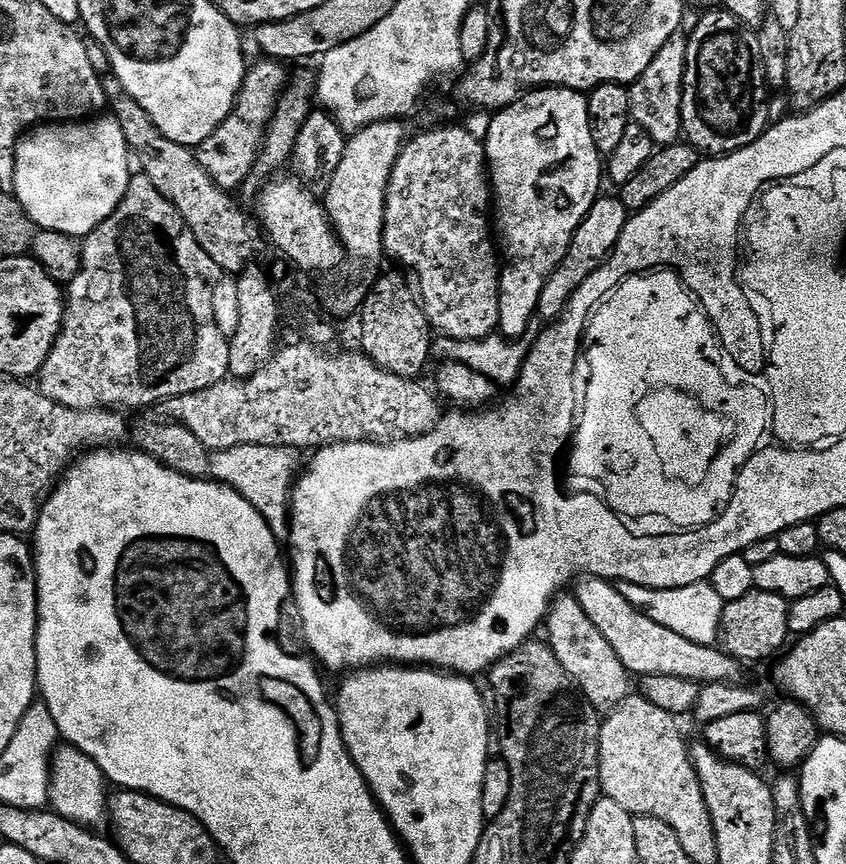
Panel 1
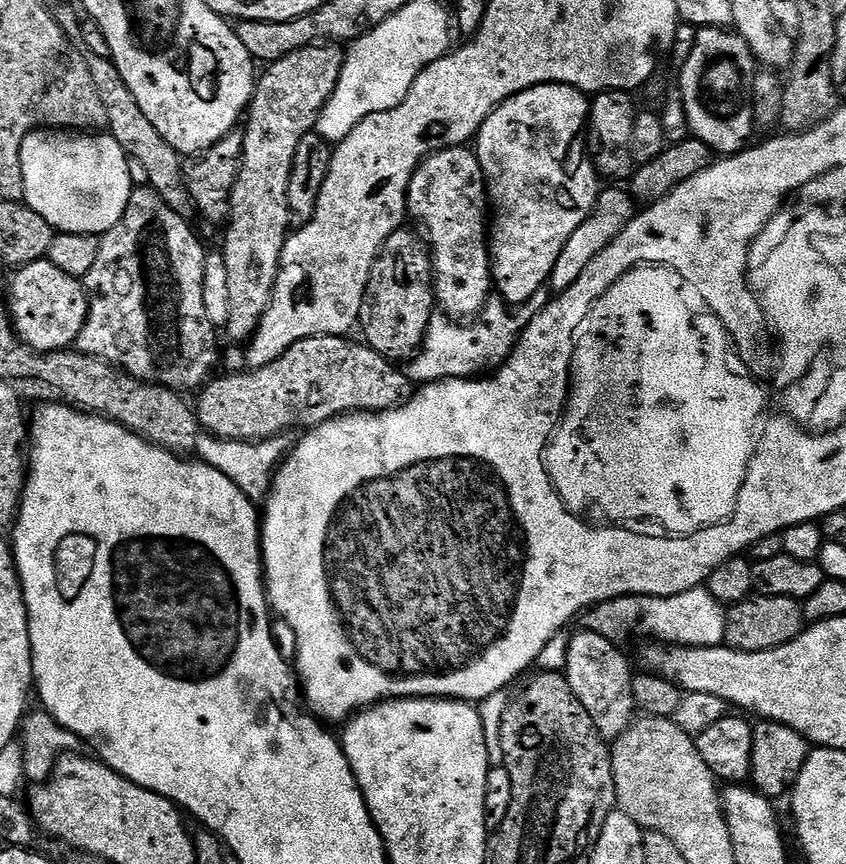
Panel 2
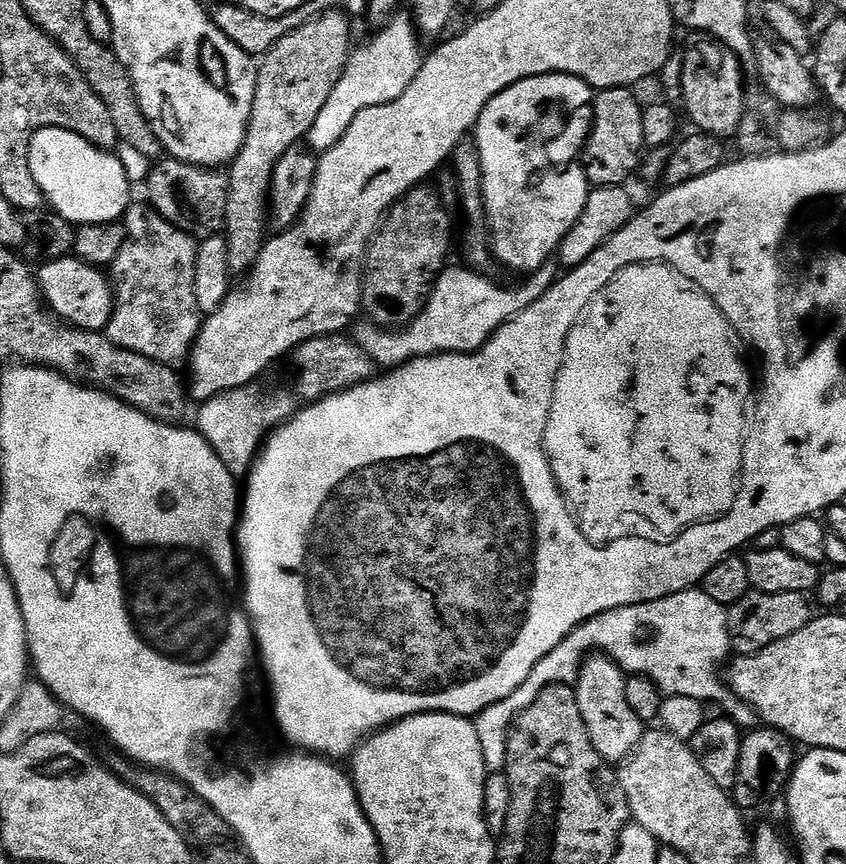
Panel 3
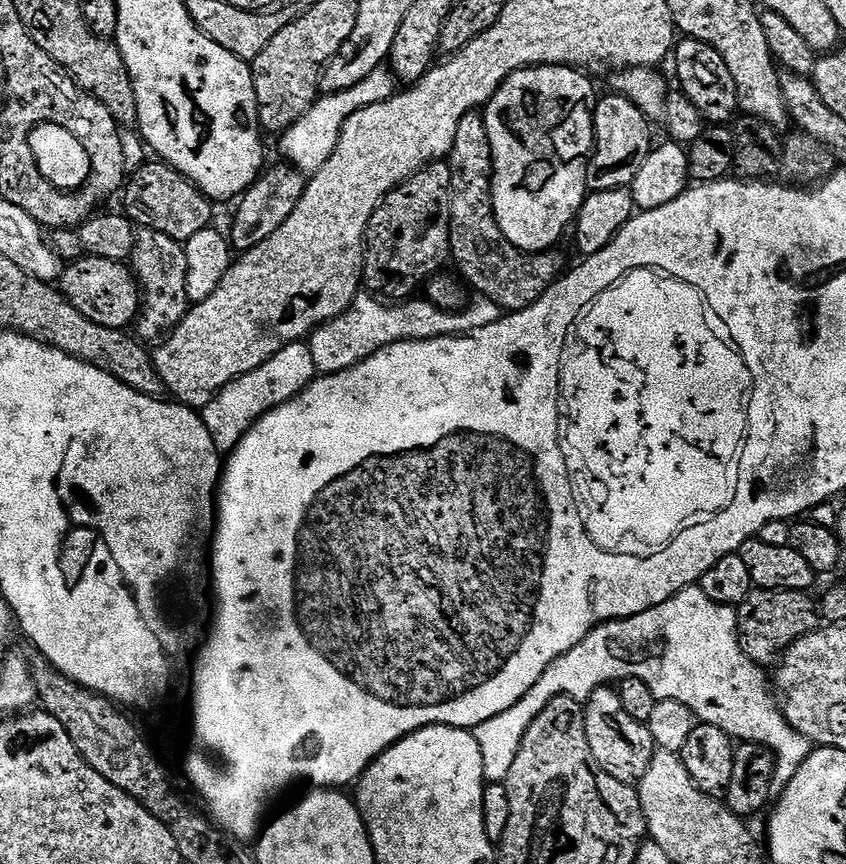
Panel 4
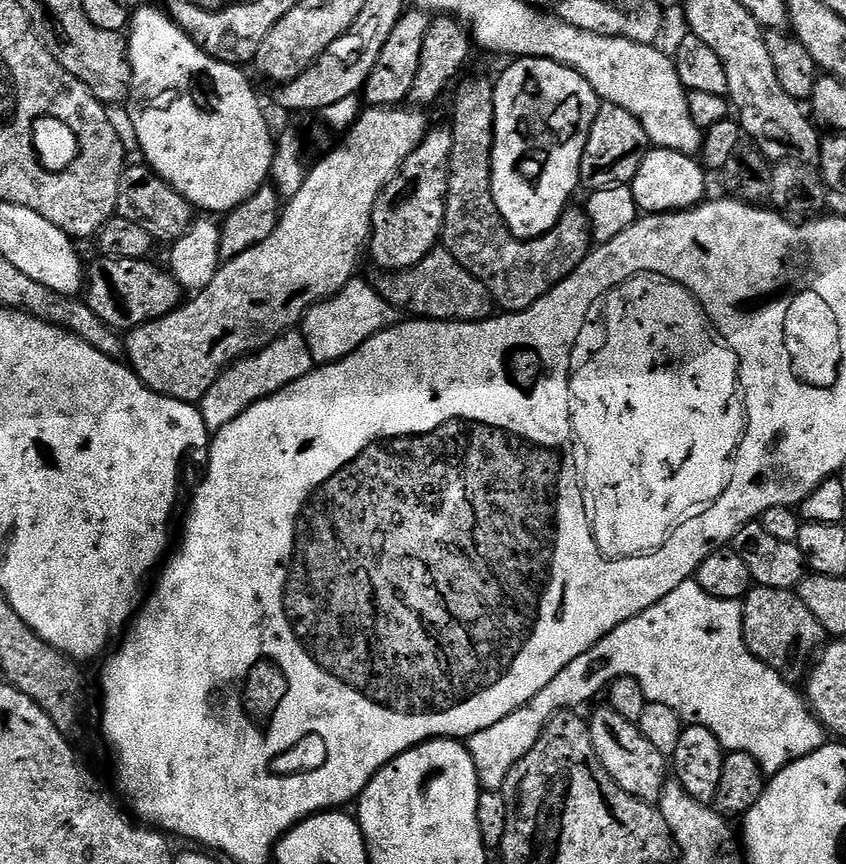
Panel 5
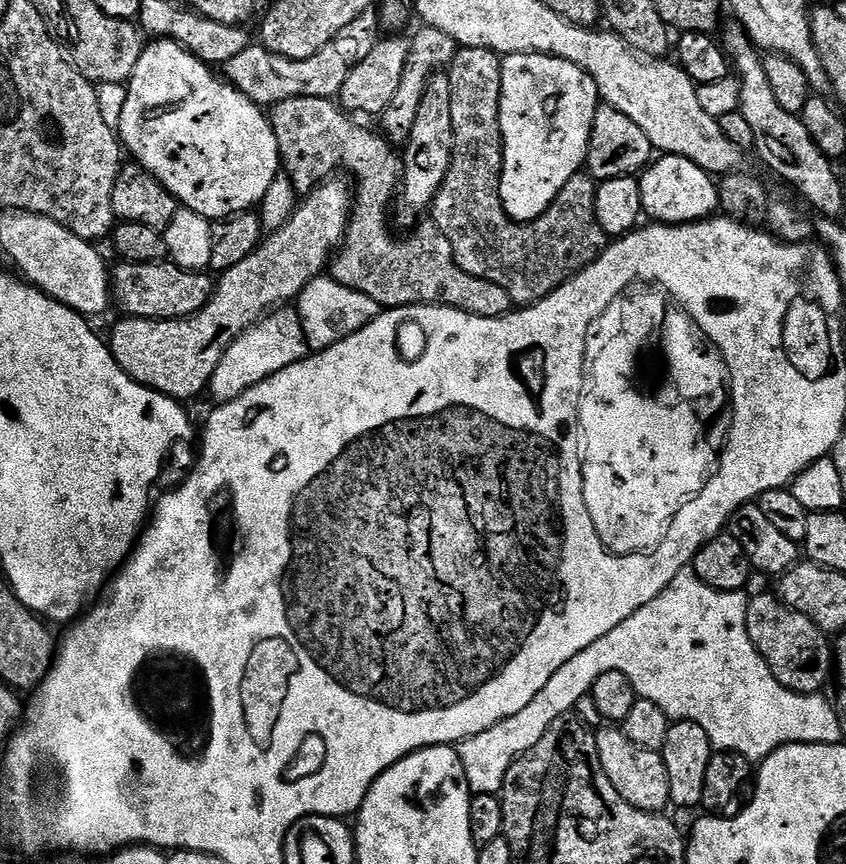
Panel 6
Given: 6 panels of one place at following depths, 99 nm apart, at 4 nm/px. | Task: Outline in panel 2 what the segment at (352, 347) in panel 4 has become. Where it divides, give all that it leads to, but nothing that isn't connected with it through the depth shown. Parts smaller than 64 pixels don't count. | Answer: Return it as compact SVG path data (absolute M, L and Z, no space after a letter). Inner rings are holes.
M547 287L540 288L534 298L513 310L499 298L489 299L482 318L471 322L453 320L450 316L433 314L423 342L416 349L415 356L407 361L406 373L413 385L432 384L435 380L467 380L479 377L489 370L500 367L516 347L521 332L534 319L550 299Z

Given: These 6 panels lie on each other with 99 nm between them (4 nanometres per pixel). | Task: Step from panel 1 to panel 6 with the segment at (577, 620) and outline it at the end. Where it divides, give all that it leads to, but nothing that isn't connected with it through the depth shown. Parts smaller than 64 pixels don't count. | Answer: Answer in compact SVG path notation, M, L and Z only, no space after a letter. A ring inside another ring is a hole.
M604 726L596 732L596 745L598 746L598 758L602 762L602 770L606 770L606 778L630 806L634 806L643 812L655 812L657 814L665 811L664 807L670 804L670 777L666 774L666 762L660 752L651 752L642 746L634 746L630 738L626 738L623 727Z

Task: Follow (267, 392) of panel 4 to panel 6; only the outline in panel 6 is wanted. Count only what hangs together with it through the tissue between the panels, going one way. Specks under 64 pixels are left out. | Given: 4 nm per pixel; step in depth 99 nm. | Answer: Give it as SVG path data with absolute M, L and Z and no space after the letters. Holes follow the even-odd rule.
M281 306L268 313L257 324L247 328L236 341L222 354L222 362L218 362L218 370L214 370L210 393L217 405L230 402L246 390L258 386L266 378L286 370L286 366L294 366L294 362L309 355L310 349L306 342L306 334L302 334L302 322L295 307Z

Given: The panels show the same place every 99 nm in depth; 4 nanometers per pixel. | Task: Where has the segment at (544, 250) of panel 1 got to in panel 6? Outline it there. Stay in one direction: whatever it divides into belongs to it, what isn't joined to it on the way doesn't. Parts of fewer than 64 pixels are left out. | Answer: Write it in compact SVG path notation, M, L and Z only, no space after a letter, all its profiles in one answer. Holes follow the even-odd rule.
M537 52L510 54L501 59L500 69L502 70L500 133L504 139L504 165L500 175L500 197L504 203L506 214L511 220L516 220L520 224L531 224L533 220L539 218L556 201L558 194L566 186L566 182L570 182L570 178L577 176L581 169L585 167L588 158L588 143L590 142L590 134L594 126L594 114L602 101L600 99L600 92L594 86L594 78L590 78L590 74L586 74L581 68L574 66L574 62L566 62L557 56L543 56Z

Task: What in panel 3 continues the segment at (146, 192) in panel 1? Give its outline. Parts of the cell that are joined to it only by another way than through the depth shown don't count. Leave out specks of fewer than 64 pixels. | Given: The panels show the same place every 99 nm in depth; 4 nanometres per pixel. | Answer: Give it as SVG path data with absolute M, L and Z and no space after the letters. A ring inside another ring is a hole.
M129 203L122 217L124 241L118 258L110 266L110 279L114 289L112 317L106 329L110 342L142 354L159 364L180 366L192 355L192 343L200 332L202 313L194 294L194 270L196 269L197 241L187 232L178 230L147 203Z

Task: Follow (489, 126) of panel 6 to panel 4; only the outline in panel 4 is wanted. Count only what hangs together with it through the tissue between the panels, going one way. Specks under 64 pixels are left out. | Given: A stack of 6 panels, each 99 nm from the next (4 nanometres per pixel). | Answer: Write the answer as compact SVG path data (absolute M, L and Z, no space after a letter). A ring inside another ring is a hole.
M473 110L458 122L458 134L454 138L454 146L450 153L450 163L452 166L452 209L450 210L450 242L448 251L451 259L456 260L459 275L479 295L490 298L505 313L521 312L523 308L528 308L551 284L555 284L565 271L564 256L560 250L549 250L547 252L524 252L520 248L515 248L510 241L504 237L502 230L498 226L496 216L492 212L492 202L490 199L490 134L486 134L486 122L479 111Z

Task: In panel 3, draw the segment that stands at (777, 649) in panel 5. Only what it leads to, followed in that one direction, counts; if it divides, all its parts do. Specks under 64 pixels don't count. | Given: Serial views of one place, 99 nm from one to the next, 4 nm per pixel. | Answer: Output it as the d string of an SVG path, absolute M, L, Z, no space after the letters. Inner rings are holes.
M749 592L744 599L727 609L728 637L732 643L732 652L736 656L749 656L766 650L766 646L774 646L774 642L782 642L782 638L790 638L790 634L798 634L798 630L802 630L802 626L806 626L814 618L814 611L808 605L808 600L809 597L803 592Z

